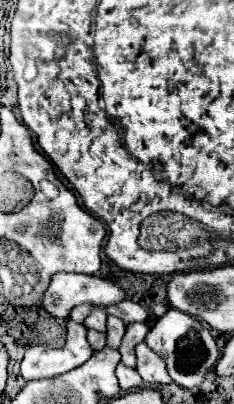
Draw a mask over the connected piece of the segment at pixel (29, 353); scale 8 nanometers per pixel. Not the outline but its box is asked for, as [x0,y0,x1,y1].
[22,322,92,380]

